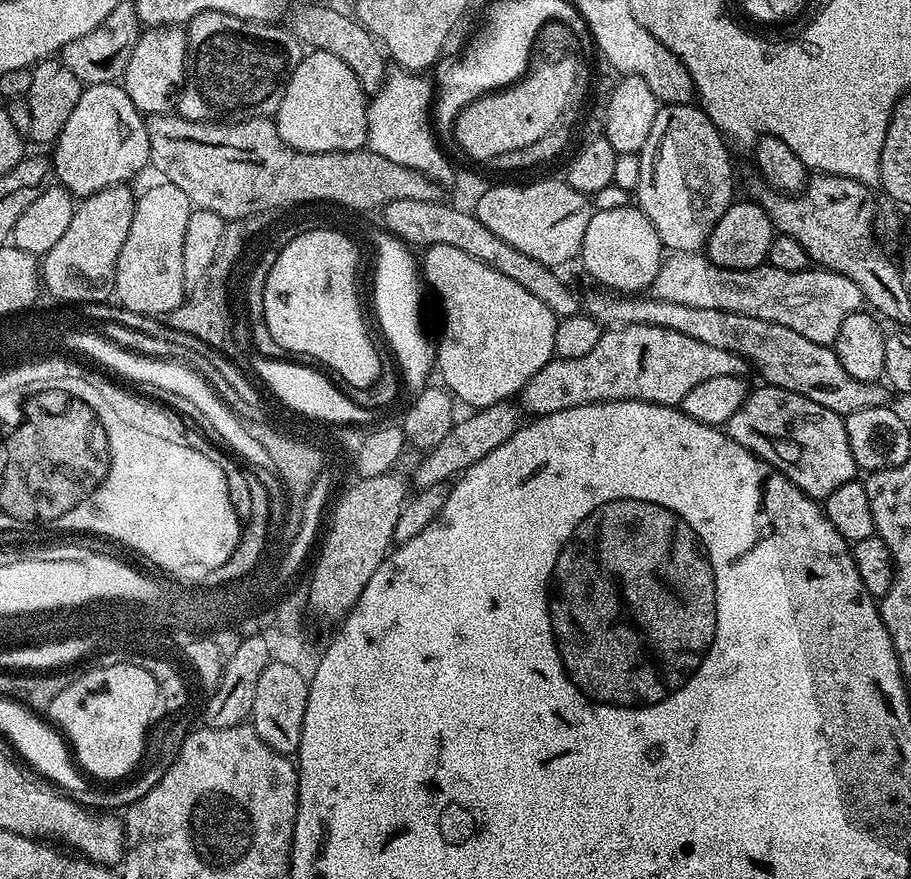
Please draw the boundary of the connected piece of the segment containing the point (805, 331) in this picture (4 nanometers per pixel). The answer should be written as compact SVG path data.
M677 252L663 261L650 289L651 295L662 302L676 302L678 306L698 306L702 310L726 310L734 314L746 314L750 318L762 318L766 322L774 322L778 326L790 326L802 338L810 338L810 342L835 345L838 330L842 330L842 322L855 312L861 311L864 295L850 278L827 268L809 266L806 270L791 272L761 266L752 269L724 269L715 265L707 255L700 252Z

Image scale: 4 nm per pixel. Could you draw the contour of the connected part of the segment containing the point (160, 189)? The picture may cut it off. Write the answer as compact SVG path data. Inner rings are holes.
M159 182L153 188L148 188L144 193L136 196L136 205L134 206L134 222L130 222L130 234L126 234L126 242L122 242L122 254L118 254L118 262L116 263L116 287L114 289L115 299L121 308L129 308L138 314L146 314L147 316L160 317L167 311L172 311L180 304L184 303L186 297L186 285L182 278L182 241L186 238L186 222L190 222L190 214L192 213L192 203L188 201L188 196L182 194L182 190L178 190L178 186L167 182Z

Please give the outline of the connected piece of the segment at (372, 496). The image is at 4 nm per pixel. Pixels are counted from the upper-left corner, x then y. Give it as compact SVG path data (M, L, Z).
M392 472L357 480L349 485L332 512L328 533L324 532L322 536L324 545L320 548L316 569L312 568L310 572L315 579L312 604L321 616L347 616L356 605L362 590L366 590L366 582L374 578L374 570L378 570L393 547L394 522L398 522L398 514L402 514L404 501L410 495L404 477L395 476Z

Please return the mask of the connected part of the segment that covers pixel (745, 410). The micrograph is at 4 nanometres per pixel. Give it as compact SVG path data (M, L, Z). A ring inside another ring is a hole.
M771 386L753 387L746 402L728 419L726 431L734 442L746 446L758 458L774 466L807 496L823 502L838 486L857 479L854 454L850 454L850 438L846 438L844 417L810 402L797 392Z

